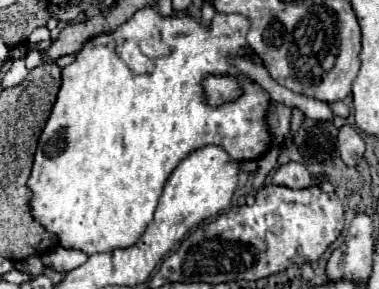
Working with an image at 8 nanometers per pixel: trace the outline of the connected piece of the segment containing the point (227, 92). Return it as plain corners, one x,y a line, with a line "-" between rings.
206,77
204,91
206,91
206,101
212,105
220,105
240,95
238,81
232,77

